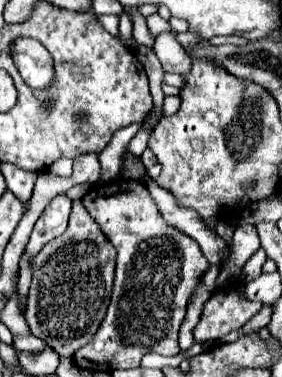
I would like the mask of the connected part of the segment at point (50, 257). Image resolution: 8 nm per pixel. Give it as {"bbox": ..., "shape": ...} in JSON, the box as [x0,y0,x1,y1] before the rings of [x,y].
{"bbox":[24,201,116,357],"shape":[[[74,201],[68,229],[52,239],[34,259],[28,311],[24,315],[32,335],[58,351],[60,357],[72,357],[80,347],[90,343],[110,303],[114,265],[116,251],[112,243],[100,233],[100,227],[92,221],[82,203]]]}

